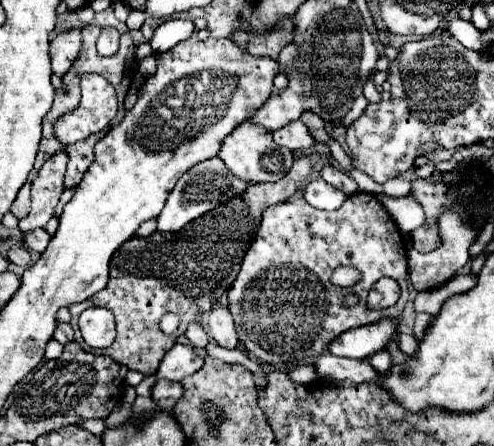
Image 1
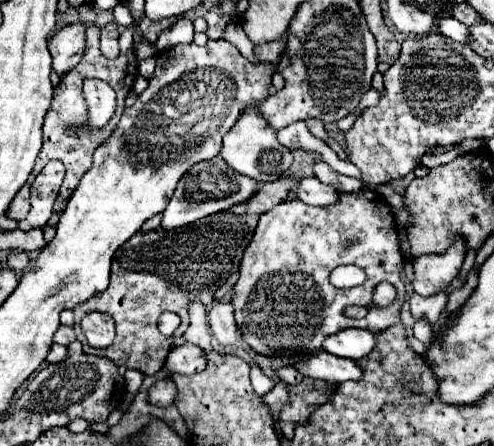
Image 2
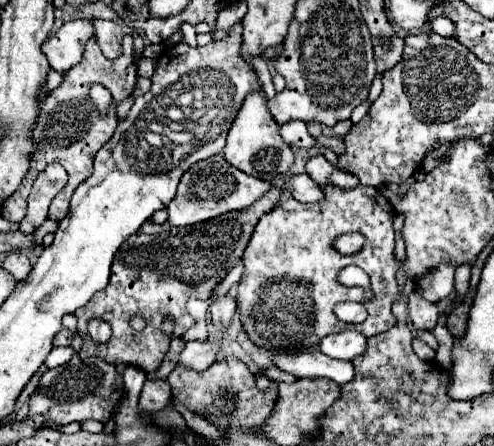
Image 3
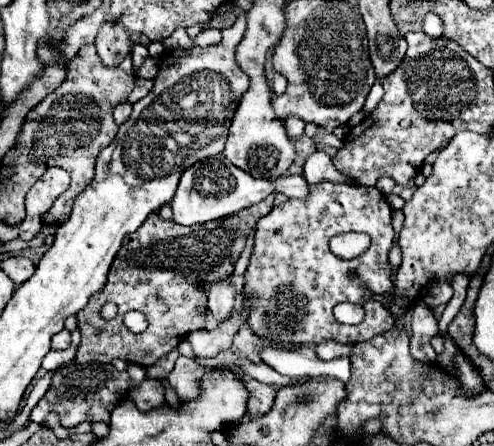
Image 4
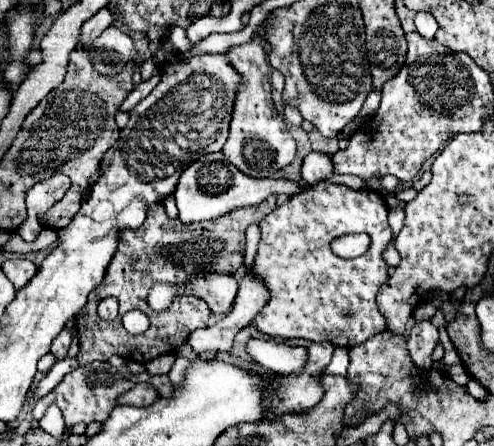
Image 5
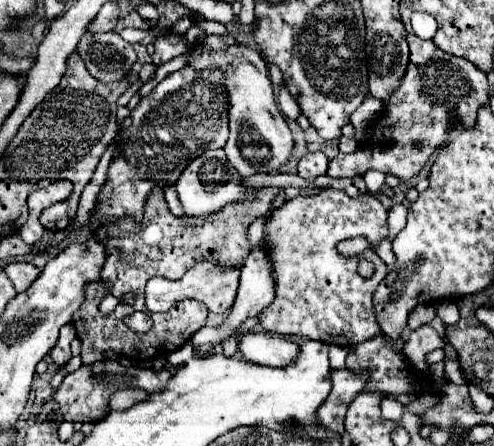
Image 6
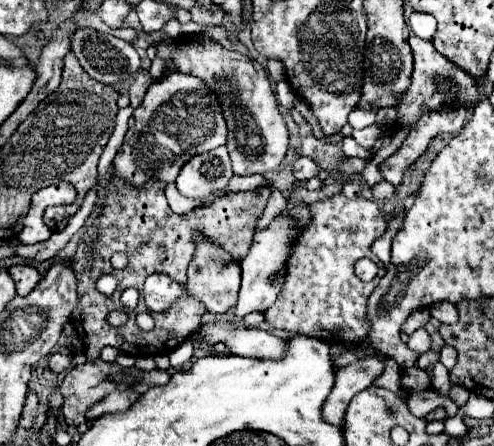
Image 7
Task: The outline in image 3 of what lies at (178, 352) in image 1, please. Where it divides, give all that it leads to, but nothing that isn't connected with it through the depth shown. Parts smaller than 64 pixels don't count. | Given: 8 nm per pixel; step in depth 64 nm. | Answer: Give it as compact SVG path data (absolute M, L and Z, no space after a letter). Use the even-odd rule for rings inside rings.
M190 340L190 342L186 342L178 362L182 366L188 366L188 368L194 368L200 372L216 362L218 350L220 350L220 344L214 340Z

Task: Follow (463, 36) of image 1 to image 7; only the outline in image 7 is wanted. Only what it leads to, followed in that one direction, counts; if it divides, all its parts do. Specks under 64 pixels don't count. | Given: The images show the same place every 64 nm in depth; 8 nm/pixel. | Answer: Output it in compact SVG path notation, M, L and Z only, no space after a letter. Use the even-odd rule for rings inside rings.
M412 12L410 26L418 38L430 40L436 32L436 18L432 14L426 14L426 12Z

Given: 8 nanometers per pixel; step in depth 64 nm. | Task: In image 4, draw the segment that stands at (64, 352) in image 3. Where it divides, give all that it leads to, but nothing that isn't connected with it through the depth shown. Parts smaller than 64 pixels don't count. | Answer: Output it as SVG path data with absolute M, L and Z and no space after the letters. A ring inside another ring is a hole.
M74 346L66 348L66 350L50 350L42 360L42 368L44 370L56 370L58 366L62 366L66 362L72 362L74 356L76 356L76 348Z

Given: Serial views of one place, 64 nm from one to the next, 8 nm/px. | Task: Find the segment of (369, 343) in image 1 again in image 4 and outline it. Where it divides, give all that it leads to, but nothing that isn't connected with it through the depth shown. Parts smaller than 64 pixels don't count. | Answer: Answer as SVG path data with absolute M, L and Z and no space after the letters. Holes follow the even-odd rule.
M326 340L322 344L318 344L314 348L316 356L320 356L320 360L332 360L336 356L350 356L352 354L352 348L354 344L340 344L340 342L332 342L332 340Z

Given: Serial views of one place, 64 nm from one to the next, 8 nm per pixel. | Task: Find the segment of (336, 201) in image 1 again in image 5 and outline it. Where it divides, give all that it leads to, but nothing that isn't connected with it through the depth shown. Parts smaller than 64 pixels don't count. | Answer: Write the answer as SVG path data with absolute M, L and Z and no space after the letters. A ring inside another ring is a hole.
M222 152L204 154L200 160L192 162L180 176L178 184L176 184L176 206L180 210L178 218L184 224L192 224L192 222L202 222L202 220L214 220L216 216L228 214L236 208L244 208L244 206L254 206L260 204L264 198L268 198L270 194L286 194L286 196L294 196L298 192L298 184L288 182L288 180L272 180L272 178L264 178L264 180L256 180L250 176L244 176L234 164L228 164L228 160L222 158Z

